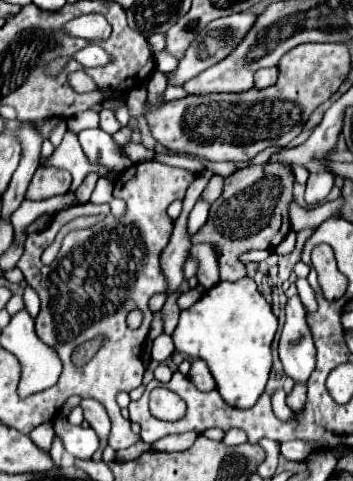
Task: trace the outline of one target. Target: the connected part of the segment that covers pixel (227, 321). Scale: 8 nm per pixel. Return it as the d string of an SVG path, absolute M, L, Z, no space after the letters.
M244 277L240 281L216 283L212 289L204 291L200 301L180 311L180 321L172 333L172 341L176 345L176 351L188 357L200 357L208 363L210 373L216 379L216 389L228 405L238 407L238 409L250 409L264 393L264 387L270 375L270 367L272 367L270 343L274 339L276 327L278 327L278 317L274 315L272 305L260 295L254 279Z

